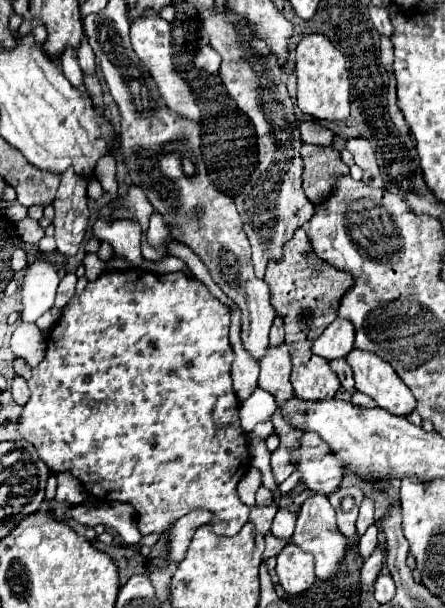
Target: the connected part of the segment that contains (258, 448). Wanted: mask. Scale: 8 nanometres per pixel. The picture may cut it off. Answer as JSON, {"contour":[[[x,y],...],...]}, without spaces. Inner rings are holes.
{"contour":[[[255,434],[249,436],[249,452],[251,452],[251,466],[261,470],[261,478],[263,478],[263,486],[267,486],[269,490],[277,492],[277,484],[273,480],[271,474],[271,466],[269,466],[269,450],[265,446],[265,440],[259,440]]]}

